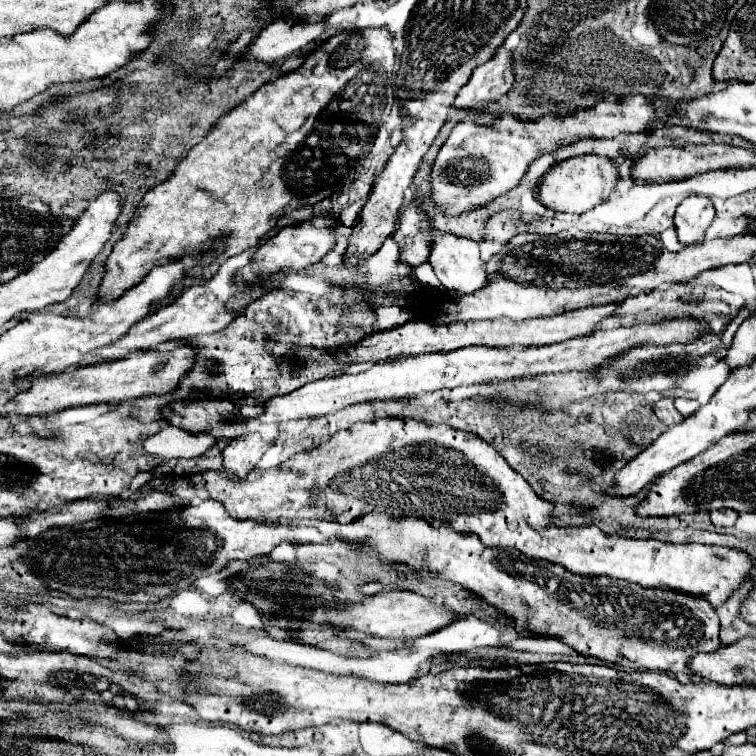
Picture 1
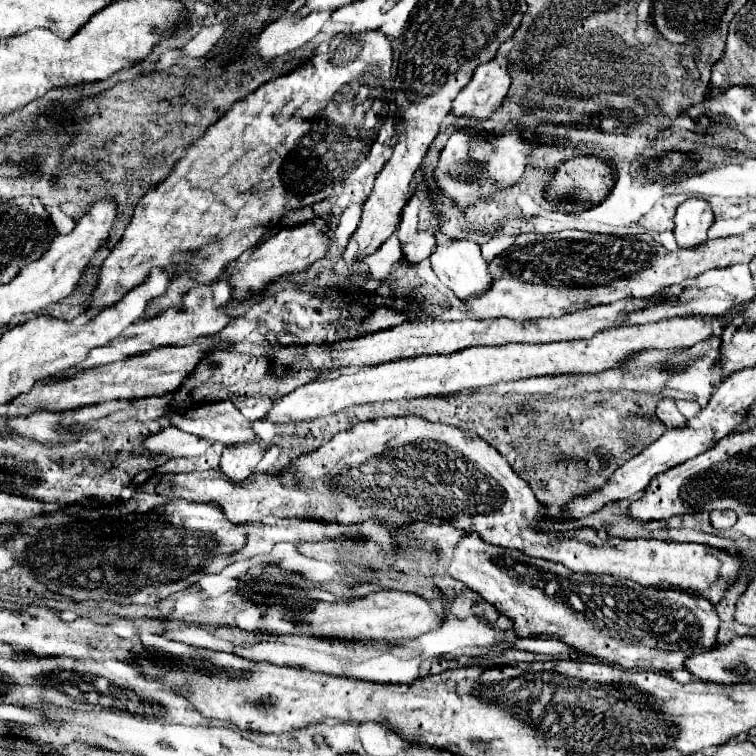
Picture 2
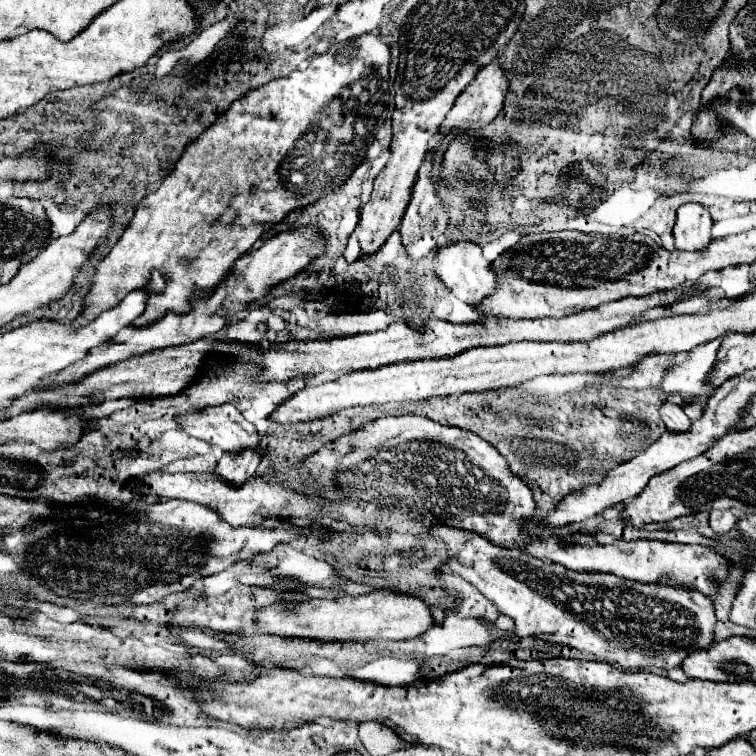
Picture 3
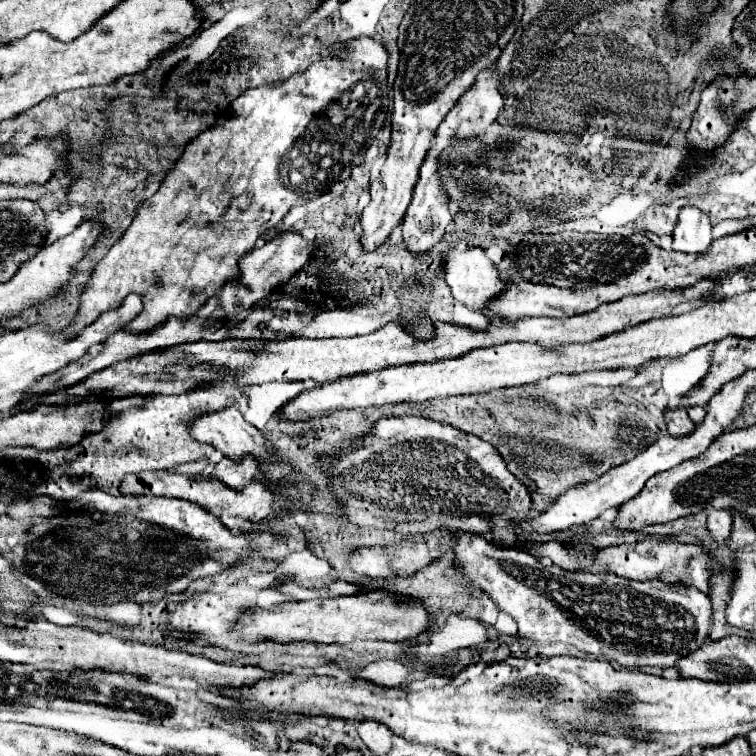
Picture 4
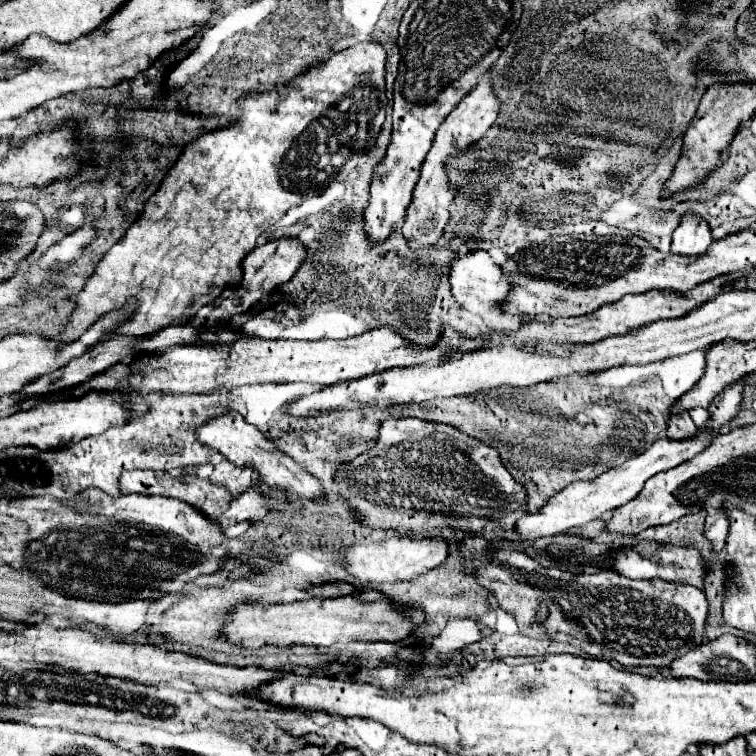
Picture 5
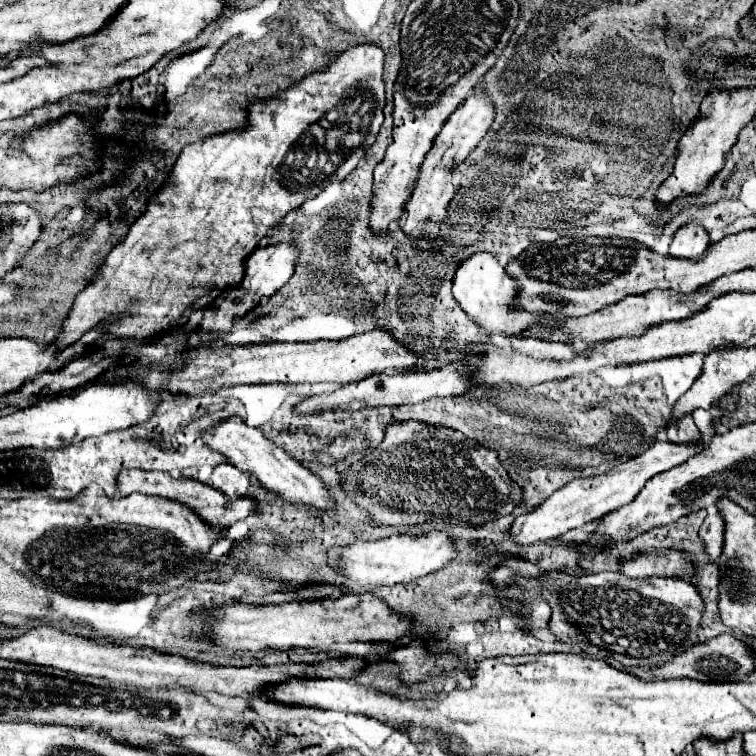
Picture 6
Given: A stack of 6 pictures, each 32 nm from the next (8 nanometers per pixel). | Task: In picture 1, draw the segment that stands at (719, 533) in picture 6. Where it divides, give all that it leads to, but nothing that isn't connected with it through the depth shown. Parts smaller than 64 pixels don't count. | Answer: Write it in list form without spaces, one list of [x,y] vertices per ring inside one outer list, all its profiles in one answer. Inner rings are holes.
[[[712,510],[710,512],[710,520],[714,526],[722,526],[722,528],[730,528],[734,526],[738,514],[732,510]]]

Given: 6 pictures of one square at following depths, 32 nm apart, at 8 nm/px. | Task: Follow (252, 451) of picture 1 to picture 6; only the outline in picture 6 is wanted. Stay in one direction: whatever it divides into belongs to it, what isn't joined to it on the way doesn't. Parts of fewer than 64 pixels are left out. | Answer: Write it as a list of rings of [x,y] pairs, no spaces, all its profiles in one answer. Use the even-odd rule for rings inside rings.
[[[228,462],[216,466],[214,472],[212,472],[212,476],[210,476],[210,480],[206,480],[206,484],[210,488],[220,490],[230,500],[236,500],[236,498],[244,496],[246,490],[248,490],[248,486],[250,486],[248,474],[240,472],[238,468],[234,468]]]

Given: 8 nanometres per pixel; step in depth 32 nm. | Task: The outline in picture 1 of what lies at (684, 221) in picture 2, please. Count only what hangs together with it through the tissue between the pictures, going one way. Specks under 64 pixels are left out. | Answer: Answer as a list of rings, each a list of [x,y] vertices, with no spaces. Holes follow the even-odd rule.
[[[688,196],[678,208],[674,216],[678,242],[688,246],[704,240],[706,228],[714,220],[714,206],[704,196]]]

